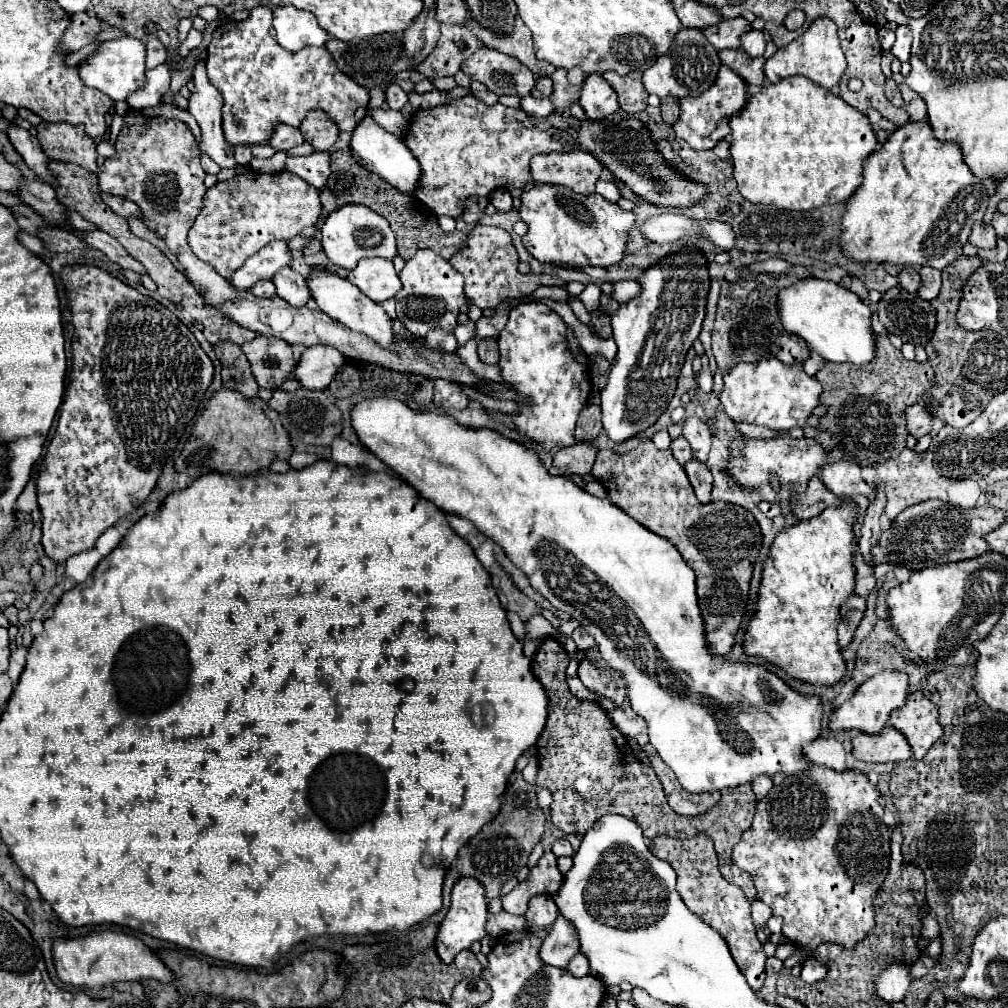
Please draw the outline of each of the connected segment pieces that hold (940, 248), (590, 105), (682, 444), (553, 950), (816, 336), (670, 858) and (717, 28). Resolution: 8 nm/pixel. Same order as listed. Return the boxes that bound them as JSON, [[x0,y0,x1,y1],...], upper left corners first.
[[839,121,997,269],[579,75,619,119],[671,435,693,465],[539,915,577,969],[777,277,873,365],[651,835,767,991],[703,17,751,49]]

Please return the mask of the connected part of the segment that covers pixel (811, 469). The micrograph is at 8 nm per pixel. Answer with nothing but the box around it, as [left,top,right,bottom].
[725,435,825,517]

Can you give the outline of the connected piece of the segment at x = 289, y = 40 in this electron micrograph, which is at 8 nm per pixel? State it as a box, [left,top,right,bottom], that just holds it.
[273,7,329,51]

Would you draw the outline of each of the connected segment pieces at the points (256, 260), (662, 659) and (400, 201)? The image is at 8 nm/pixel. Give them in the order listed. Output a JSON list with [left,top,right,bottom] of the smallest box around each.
[[229,241,291,291],[351,397,823,793],[321,149,467,259]]

